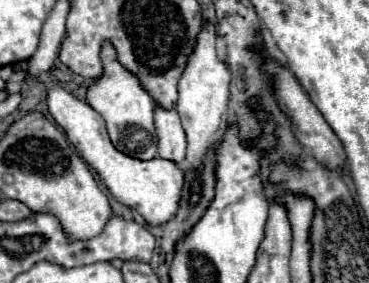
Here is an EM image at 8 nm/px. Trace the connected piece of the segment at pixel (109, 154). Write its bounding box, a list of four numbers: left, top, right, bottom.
[43,79,183,225]

